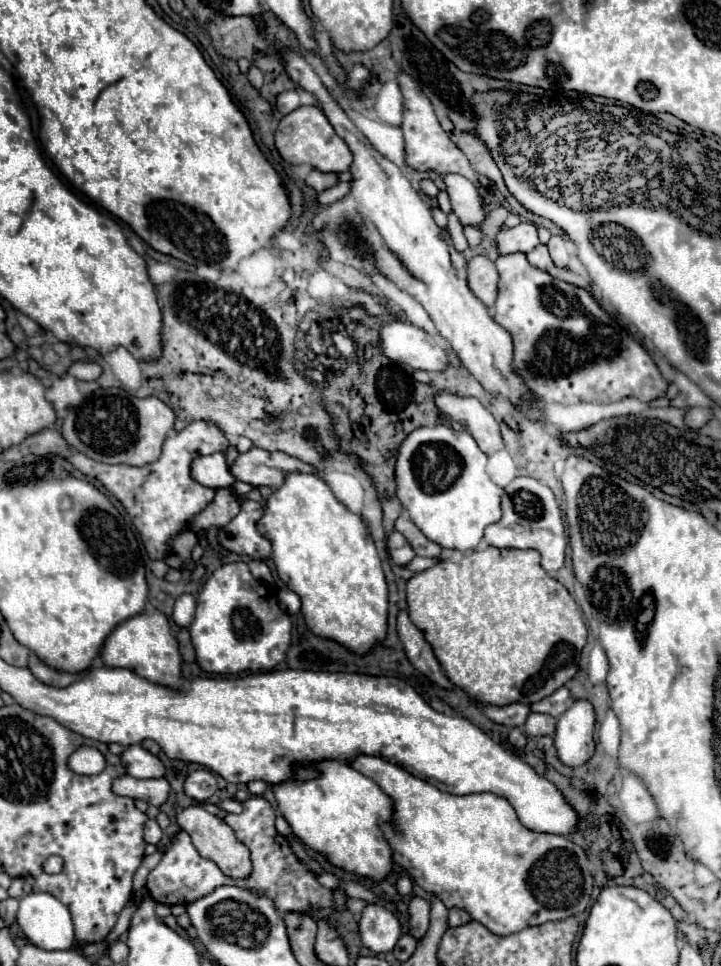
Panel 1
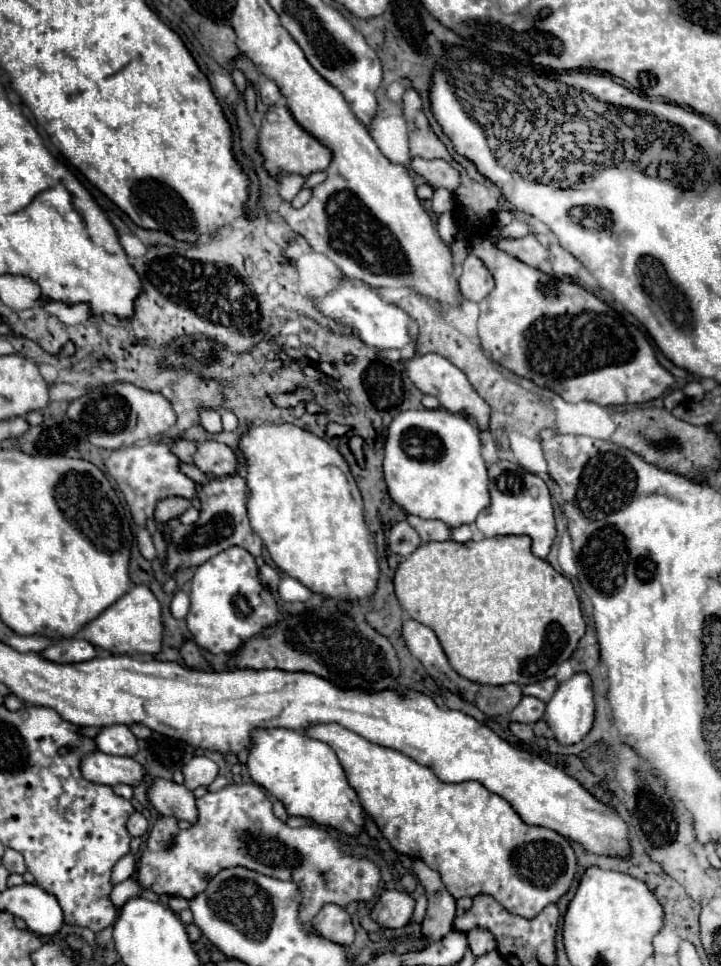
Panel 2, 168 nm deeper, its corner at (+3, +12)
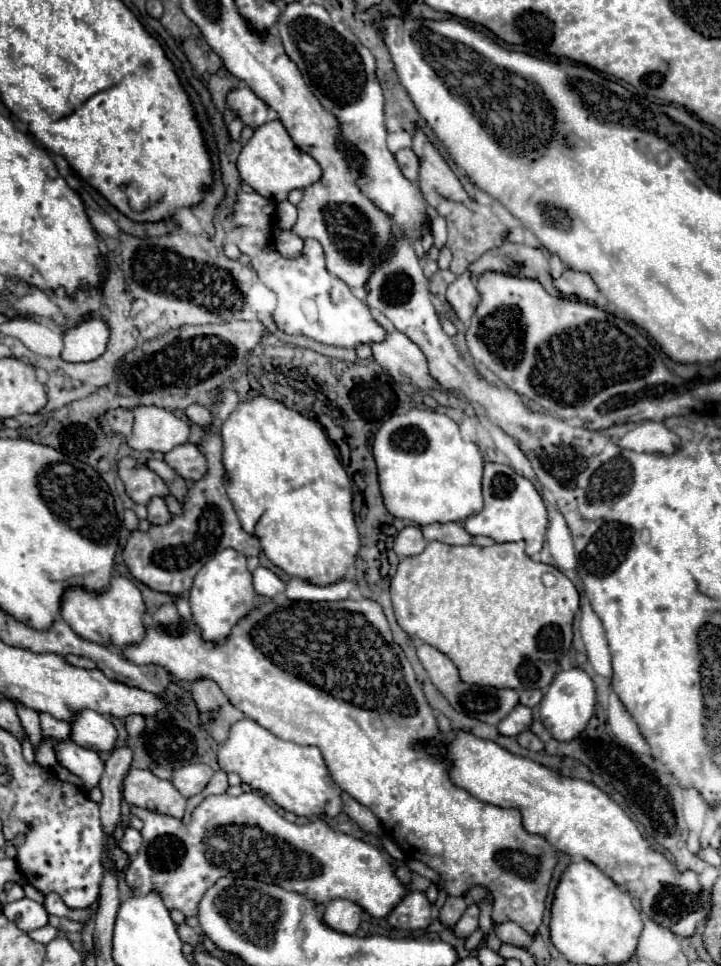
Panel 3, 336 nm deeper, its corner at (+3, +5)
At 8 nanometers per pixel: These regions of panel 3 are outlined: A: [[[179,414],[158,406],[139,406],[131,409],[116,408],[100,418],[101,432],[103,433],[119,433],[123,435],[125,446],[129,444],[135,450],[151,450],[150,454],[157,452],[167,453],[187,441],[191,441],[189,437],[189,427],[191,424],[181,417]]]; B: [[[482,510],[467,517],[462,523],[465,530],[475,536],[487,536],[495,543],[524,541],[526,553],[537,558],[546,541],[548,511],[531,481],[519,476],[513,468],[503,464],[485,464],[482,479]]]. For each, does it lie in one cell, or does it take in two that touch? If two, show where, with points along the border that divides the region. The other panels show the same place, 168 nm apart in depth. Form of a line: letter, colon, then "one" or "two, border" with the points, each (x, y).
A: one
B: one

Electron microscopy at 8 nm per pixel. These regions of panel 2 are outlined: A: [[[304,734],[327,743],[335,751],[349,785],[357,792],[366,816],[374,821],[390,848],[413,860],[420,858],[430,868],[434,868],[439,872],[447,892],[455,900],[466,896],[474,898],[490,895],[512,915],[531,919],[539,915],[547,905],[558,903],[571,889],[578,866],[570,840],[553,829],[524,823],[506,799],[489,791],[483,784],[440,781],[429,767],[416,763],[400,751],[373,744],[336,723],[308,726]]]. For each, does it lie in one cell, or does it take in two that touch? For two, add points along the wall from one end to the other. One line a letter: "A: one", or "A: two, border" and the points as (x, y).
A: one

